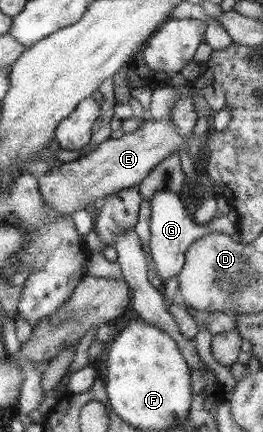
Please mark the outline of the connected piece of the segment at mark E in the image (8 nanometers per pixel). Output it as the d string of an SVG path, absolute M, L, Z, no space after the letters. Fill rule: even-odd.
M141 119L141 125L132 132L124 133L116 139L109 137L101 141L93 150L89 150L76 160L62 163L59 170L48 171L45 176L40 177L38 183L48 205L62 217L69 217L72 212L96 206L107 195L139 184L147 178L150 170L156 167L161 159L176 155L179 149L187 151L195 170L203 145L202 137L193 137L193 134L189 135L188 139L183 139L171 119Z

